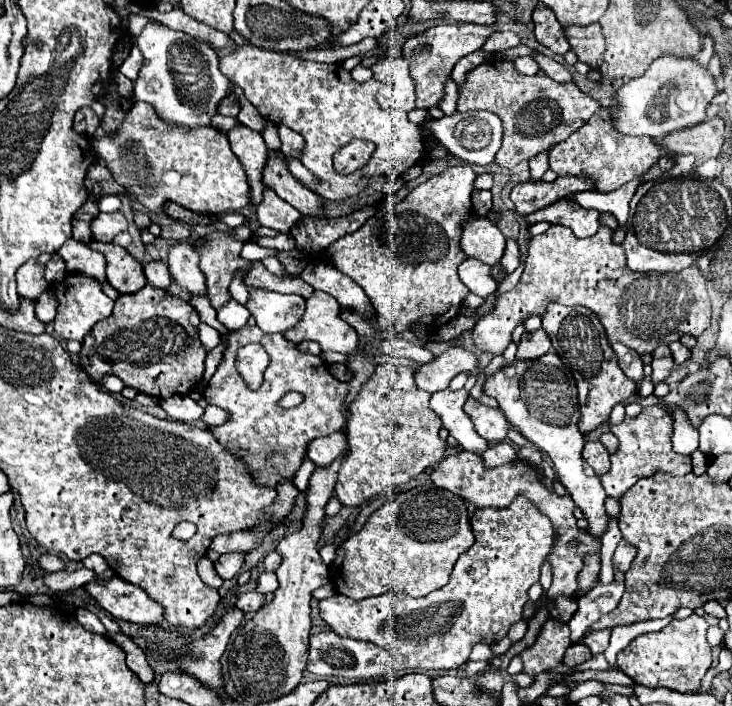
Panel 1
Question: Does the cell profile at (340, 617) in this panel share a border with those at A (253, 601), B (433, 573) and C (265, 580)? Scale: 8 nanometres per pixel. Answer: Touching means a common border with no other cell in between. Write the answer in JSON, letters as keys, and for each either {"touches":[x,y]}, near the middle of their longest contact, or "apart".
{"A":"apart","B":{"touches":[408,594]},"C":"apart"}

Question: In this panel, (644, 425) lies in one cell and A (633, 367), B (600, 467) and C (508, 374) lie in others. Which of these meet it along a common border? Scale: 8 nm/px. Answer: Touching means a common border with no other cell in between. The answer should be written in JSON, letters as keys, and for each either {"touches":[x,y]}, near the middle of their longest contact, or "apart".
{"A":"apart","B":{"touches":[609,467]},"C":{"touches":[602,486]}}

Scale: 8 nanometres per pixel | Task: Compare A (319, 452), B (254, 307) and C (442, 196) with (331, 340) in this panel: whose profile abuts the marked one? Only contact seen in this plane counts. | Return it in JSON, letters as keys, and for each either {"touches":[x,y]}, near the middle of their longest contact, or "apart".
{"A":"apart","B":{"touches":[300,320]},"C":{"touches":[348,324]}}

